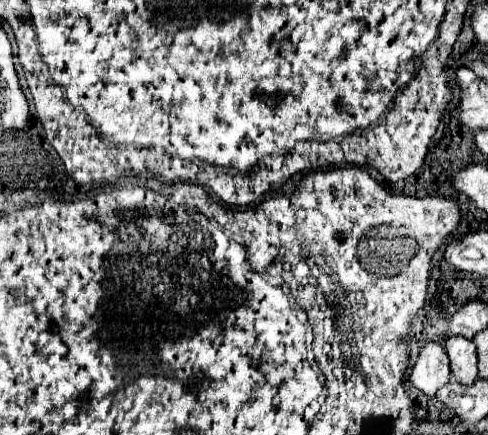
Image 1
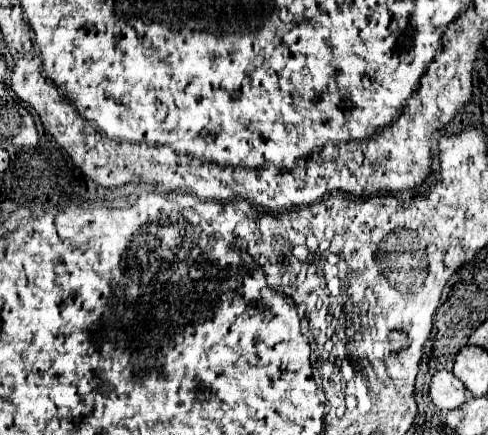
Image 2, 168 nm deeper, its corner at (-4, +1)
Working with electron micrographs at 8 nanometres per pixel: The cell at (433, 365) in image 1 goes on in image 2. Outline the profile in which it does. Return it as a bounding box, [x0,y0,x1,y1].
[431,369,469,411]

